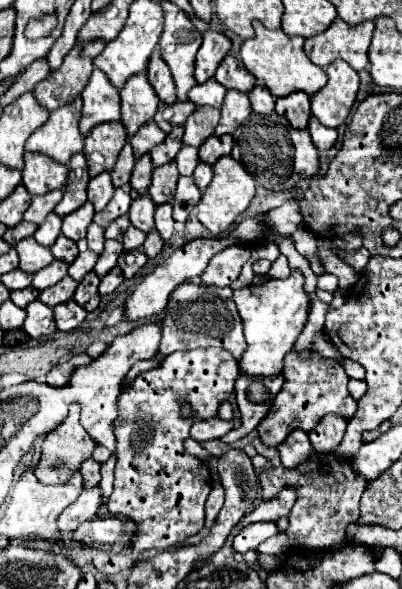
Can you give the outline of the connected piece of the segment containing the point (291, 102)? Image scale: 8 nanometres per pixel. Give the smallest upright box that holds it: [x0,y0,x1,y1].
[276,92,310,128]

